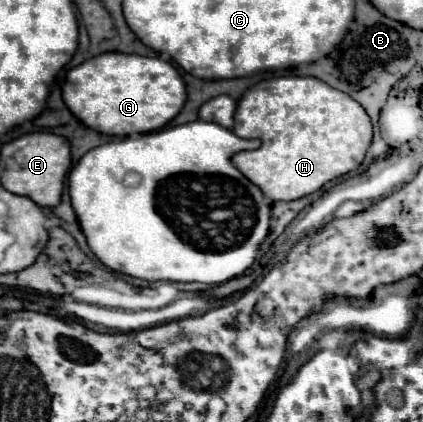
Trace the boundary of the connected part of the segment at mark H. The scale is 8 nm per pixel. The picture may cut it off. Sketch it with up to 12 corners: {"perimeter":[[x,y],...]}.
{"perimeter":[[316,77],[256,83],[236,167],[294,201],[360,167],[372,121]]}

